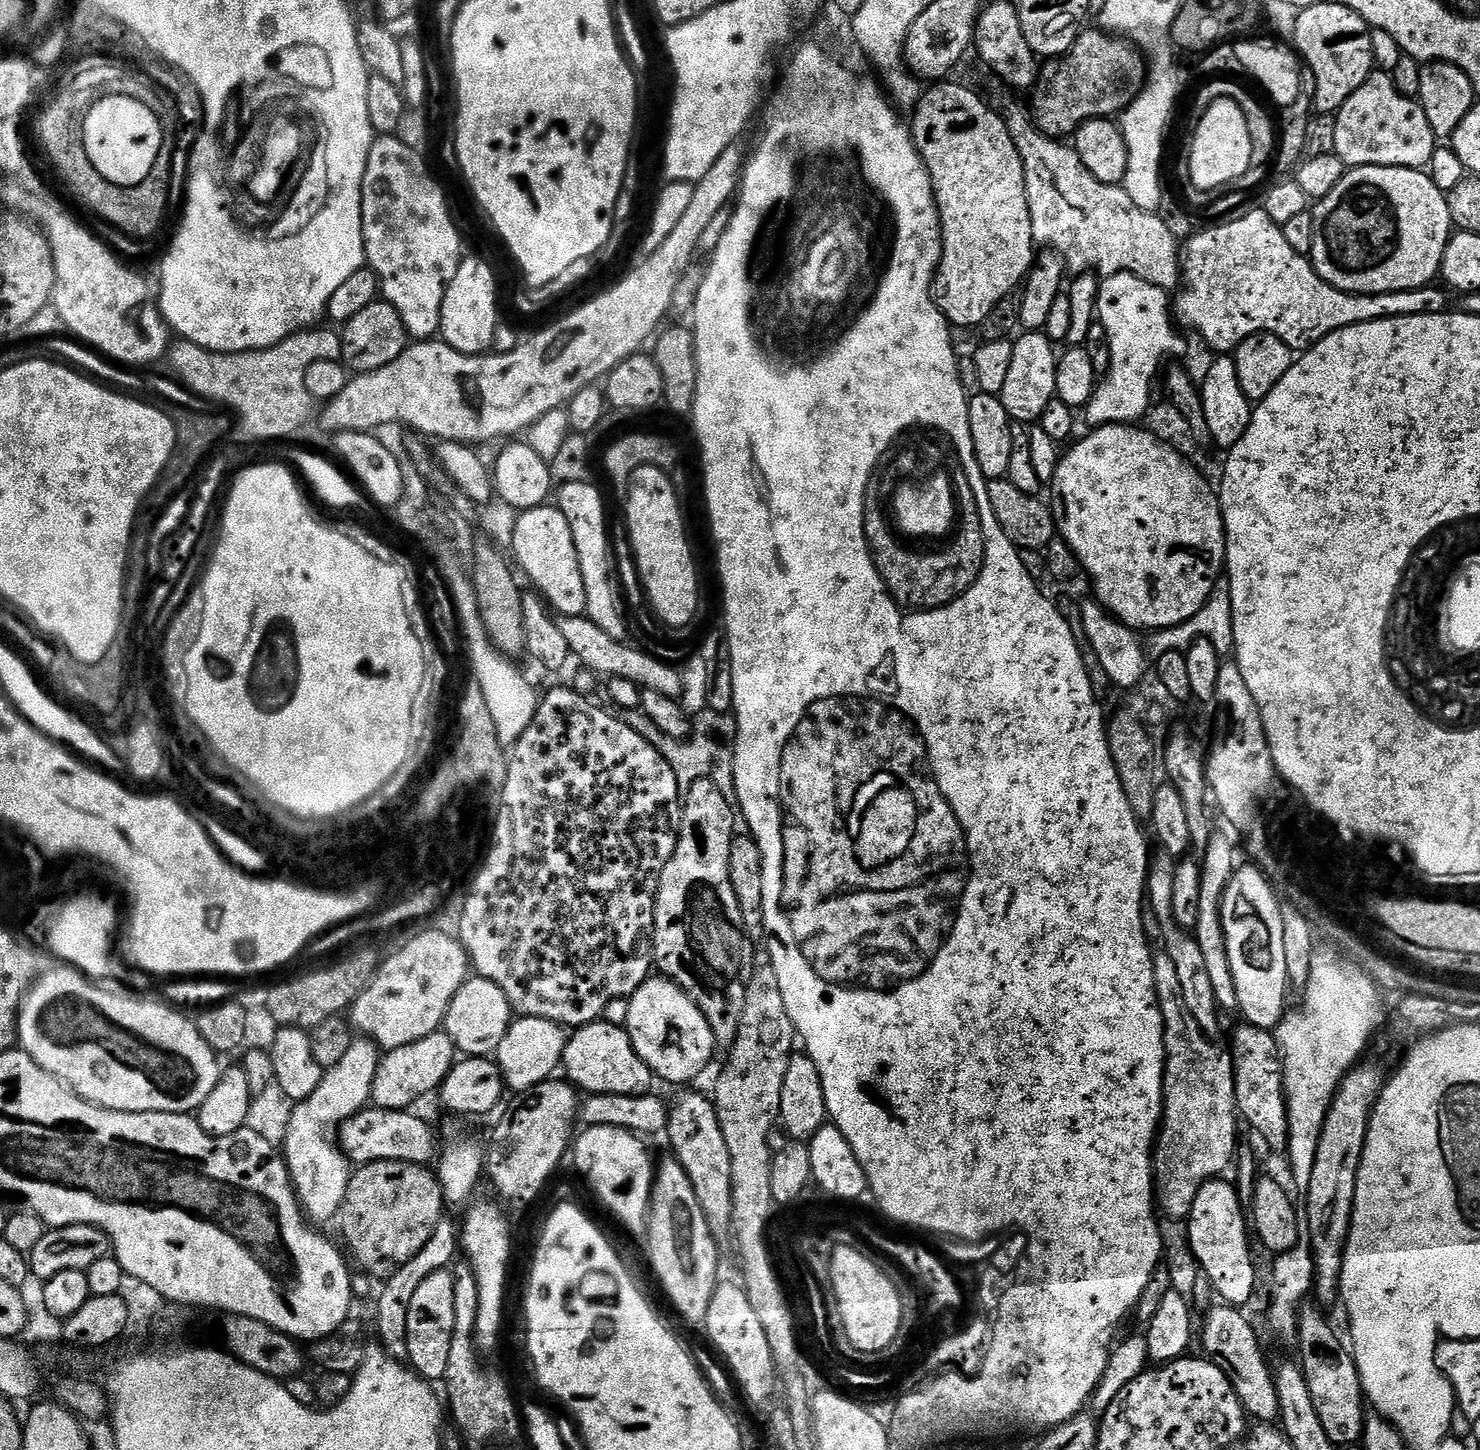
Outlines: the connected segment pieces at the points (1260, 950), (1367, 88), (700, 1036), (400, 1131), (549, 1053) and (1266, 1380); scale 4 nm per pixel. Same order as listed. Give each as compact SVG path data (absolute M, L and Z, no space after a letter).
M1243 866L1237 867L1232 876L1232 880L1228 884L1228 888L1224 892L1223 905L1220 910L1221 922L1223 922L1225 932L1225 944L1226 954L1229 958L1230 970L1233 972L1234 986L1237 990L1237 1002L1239 1004L1239 1015L1244 1015L1243 1019L1247 1023L1258 1026L1259 1028L1267 1028L1269 1030L1275 1029L1276 1025L1280 1023L1280 1019L1284 1017L1286 1011L1286 1005L1284 1005L1284 999L1288 996L1288 976L1290 976L1290 970L1286 966L1285 955L1285 943L1283 942L1283 924L1282 924L1282 910L1280 909L1281 897L1276 897L1276 892L1272 889L1274 886L1273 881L1268 878L1256 866L1249 866L1250 868L1243 868Z
M1381 70L1373 71L1368 81L1335 113L1335 156L1342 158L1348 168L1382 166L1383 168L1427 169L1438 147L1438 138L1415 99L1400 93L1393 77Z
M656 974L644 981L644 985L632 993L629 999L629 1018L626 1025L628 1036L632 1040L634 1050L642 1062L652 1072L653 1077L669 1080L676 1086L688 1086L692 1079L707 1066L712 1060L712 1050L717 1049L716 1039L710 1030L710 1022L694 1006L694 1002L680 989L673 980L666 980L663 976Z
M363 1108L340 1125L338 1147L356 1166L379 1160L431 1165L438 1156L438 1140L436 1144L436 1136L432 1133L431 1126L414 1113L415 1111L402 1108Z
M520 1016L513 1019L511 1026L506 1030L506 1036L495 1050L494 1059L501 1075L504 1076L505 1085L513 1093L519 1094L544 1080L553 1079L555 1072L552 1071L561 1067L566 1045L568 1036L561 1025L546 1018Z
M1219 1306L1208 1312L1204 1320L1204 1329L1199 1329L1198 1340L1204 1343L1203 1355L1212 1361L1222 1374L1234 1386L1234 1394L1242 1402L1245 1413L1253 1421L1262 1424L1272 1424L1279 1421L1278 1390L1274 1390L1272 1364L1264 1357L1264 1348L1260 1345L1260 1336L1256 1328L1243 1315L1241 1309L1231 1306Z

